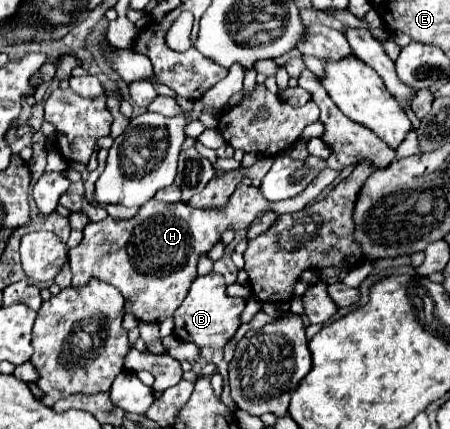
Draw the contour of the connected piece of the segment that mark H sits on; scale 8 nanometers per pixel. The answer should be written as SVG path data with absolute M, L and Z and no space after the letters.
M334 169L322 171L304 193L290 199L286 205L280 205L280 201L270 205L258 187L246 187L242 183L234 191L234 197L230 197L230 205L226 205L228 209L222 209L222 213L214 213L214 209L194 209L182 201L162 203L152 199L142 205L142 209L132 219L122 221L106 217L100 223L88 223L84 227L82 243L68 251L74 273L72 285L82 285L90 277L98 277L104 283L114 285L124 295L124 299L132 301L136 319L162 323L164 319L170 319L182 305L192 281L198 275L198 257L208 253L210 247L220 241L220 235L226 229L248 229L264 209L272 209L276 213L300 211L306 207L306 203L314 201L338 175L340 171Z

